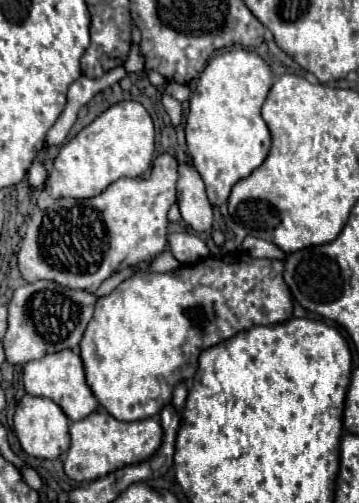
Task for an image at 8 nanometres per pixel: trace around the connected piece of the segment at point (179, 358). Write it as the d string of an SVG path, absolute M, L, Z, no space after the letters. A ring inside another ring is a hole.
M244 252L238 254L226 254L226 256L218 256L218 258L206 258L200 260L198 264L192 266L180 266L172 272L164 272L164 274L152 274L152 272L136 272L132 278L124 280L112 294L98 298L96 308L94 308L94 316L88 322L88 328L80 340L80 358L84 364L84 372L86 372L86 384L90 386L92 394L96 396L96 400L100 402L100 406L106 408L108 414L112 414L116 420L124 420L124 422L134 422L134 420L144 420L150 416L156 416L170 400L172 400L172 390L176 386L178 380L184 378L184 364L188 362L188 378L194 376L196 366L198 366L198 356L204 348L210 348L214 344L220 344L228 338L232 338L234 334L238 334L240 330L248 330L256 324L280 324L292 318L292 294L282 278L282 270L284 270L284 262L282 260L270 260L270 258L252 258Z

